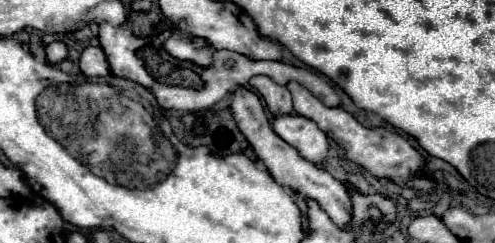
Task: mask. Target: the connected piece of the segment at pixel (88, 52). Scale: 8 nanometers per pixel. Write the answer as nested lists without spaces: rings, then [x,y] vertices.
[[[85,47],[79,57],[79,67],[81,73],[89,77],[99,77],[109,73],[109,63],[101,47]]]

